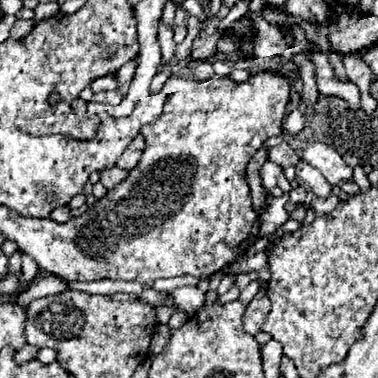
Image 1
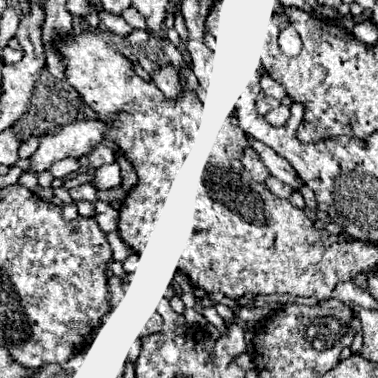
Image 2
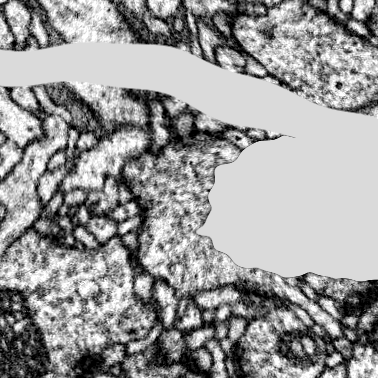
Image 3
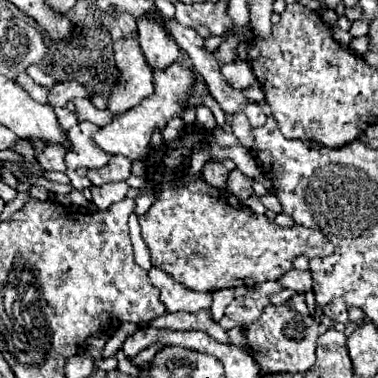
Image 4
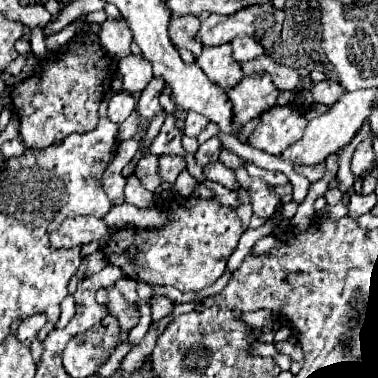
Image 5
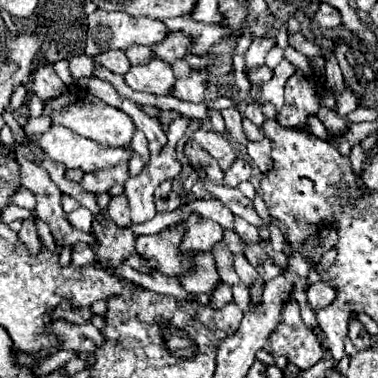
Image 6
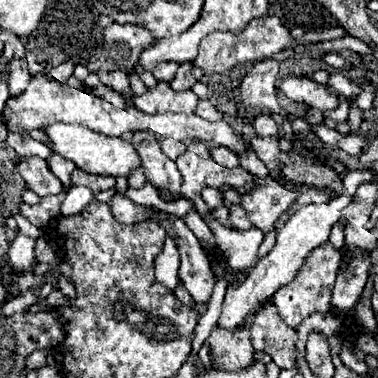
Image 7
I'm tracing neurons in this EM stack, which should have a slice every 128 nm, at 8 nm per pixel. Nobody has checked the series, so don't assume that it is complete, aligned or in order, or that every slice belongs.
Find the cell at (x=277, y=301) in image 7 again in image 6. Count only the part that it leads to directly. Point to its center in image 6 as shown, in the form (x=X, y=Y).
(x=318, y=295)

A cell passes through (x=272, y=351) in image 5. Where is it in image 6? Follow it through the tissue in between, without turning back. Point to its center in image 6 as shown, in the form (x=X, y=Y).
(x=81, y=338)

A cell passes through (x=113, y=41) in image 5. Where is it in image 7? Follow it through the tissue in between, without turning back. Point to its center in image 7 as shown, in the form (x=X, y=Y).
(x=258, y=91)

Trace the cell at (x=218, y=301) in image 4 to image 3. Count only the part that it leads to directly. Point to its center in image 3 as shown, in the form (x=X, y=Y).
(x=195, y=339)

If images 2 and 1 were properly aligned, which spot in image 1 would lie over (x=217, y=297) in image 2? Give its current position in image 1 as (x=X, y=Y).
(x=188, y=287)

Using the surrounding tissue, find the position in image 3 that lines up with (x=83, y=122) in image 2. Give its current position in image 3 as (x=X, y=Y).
(x=90, y=150)

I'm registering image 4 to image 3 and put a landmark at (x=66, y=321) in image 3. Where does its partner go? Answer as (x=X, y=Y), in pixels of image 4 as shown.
(x=72, y=297)

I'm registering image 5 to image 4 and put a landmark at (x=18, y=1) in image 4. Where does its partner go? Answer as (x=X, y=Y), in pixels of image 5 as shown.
(x=357, y=4)

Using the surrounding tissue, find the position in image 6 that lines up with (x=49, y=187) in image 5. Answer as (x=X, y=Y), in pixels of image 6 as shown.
(x=326, y=186)

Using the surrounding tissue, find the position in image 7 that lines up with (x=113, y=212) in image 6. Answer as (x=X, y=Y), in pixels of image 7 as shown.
(x=103, y=204)

